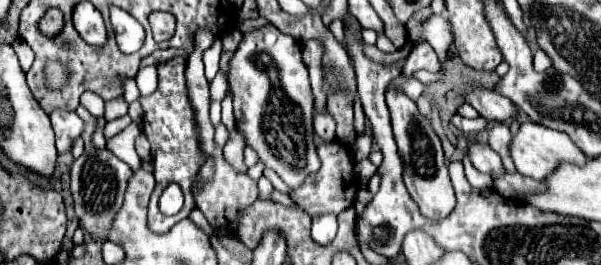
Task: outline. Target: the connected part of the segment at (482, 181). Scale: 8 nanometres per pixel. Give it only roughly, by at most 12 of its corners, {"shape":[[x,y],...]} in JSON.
{"shape":[[468,158],[462,164],[474,188],[492,188],[492,176],[478,172]]}

